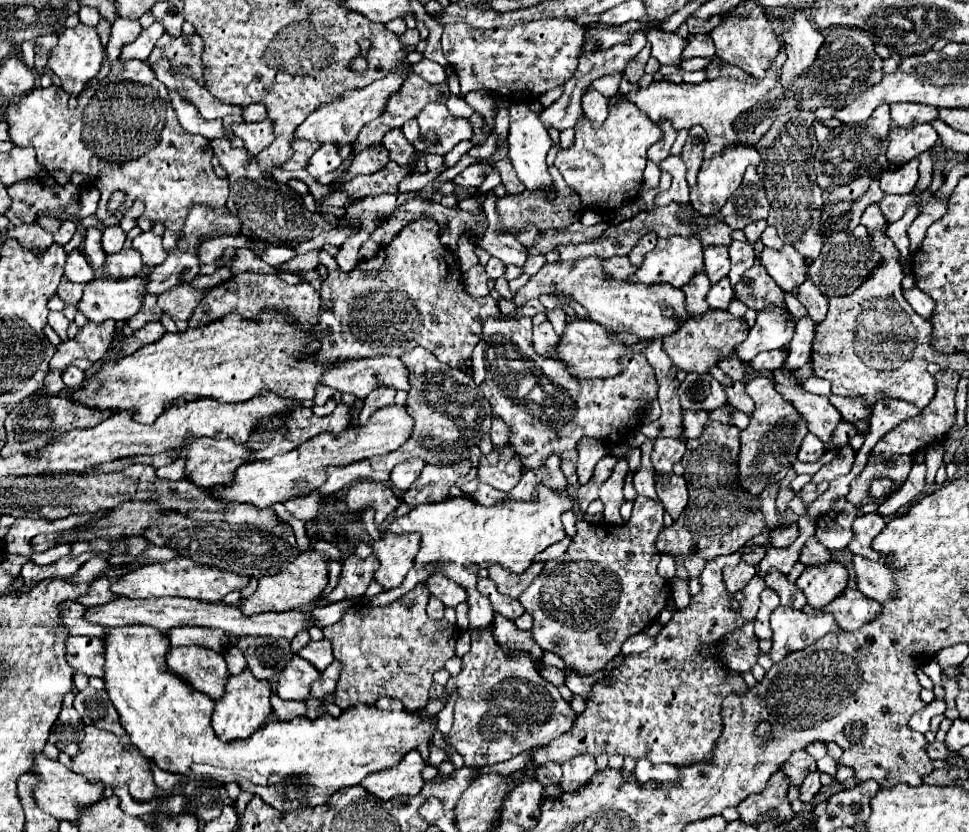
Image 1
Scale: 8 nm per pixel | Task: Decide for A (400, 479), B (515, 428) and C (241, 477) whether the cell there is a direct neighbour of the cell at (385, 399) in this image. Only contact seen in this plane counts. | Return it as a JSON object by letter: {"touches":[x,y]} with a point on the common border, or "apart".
{"A":"apart","B":"apart","C":{"touches":[372,414]}}

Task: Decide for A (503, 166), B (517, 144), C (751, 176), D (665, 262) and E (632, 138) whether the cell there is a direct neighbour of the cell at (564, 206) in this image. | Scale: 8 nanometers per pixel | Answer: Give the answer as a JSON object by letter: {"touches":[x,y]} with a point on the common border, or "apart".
{"A":{"touches":[516,193]},"B":{"touches":[543,189]},"C":"apart","D":"apart","E":{"touches":[568,186]}}

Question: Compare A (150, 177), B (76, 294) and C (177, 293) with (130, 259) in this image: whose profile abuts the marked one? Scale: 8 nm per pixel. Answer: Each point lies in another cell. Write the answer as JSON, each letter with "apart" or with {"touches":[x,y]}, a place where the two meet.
{"A":"apart","B":"apart","C":"apart"}

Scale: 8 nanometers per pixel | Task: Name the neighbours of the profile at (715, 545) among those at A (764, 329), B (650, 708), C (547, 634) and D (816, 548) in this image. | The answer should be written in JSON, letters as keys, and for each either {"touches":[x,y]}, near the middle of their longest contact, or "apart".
{"A":"apart","B":{"touches":[725,554]},"C":{"touches":[656,540]},"D":"apart"}

